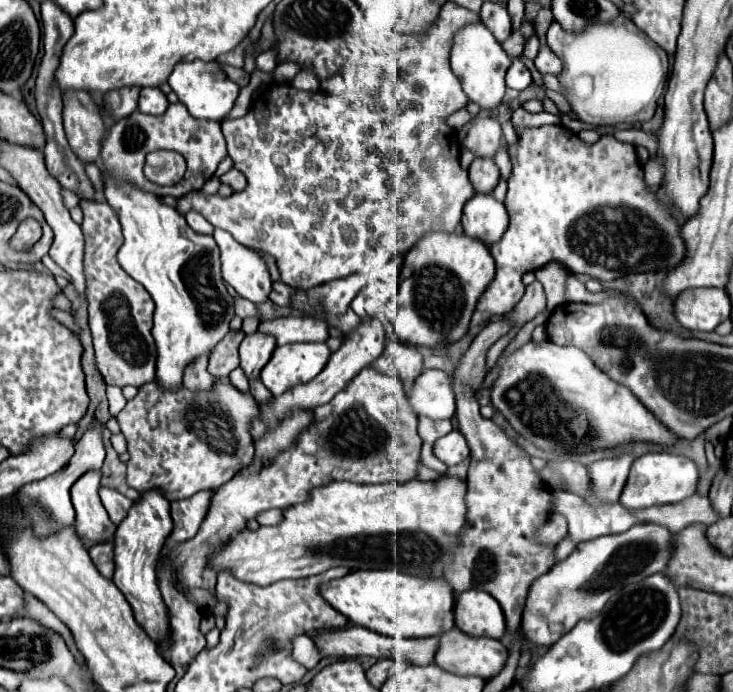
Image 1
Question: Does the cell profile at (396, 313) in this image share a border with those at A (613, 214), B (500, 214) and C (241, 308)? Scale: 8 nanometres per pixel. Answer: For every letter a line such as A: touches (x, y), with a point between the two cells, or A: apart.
A: touches (487, 286)
B: touches (476, 238)
C: apart

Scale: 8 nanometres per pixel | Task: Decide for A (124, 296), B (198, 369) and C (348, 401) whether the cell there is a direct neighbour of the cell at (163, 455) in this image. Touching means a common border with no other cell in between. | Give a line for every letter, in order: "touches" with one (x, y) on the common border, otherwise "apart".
A: touches (146, 382)
B: touches (200, 391)
C: touches (232, 478)

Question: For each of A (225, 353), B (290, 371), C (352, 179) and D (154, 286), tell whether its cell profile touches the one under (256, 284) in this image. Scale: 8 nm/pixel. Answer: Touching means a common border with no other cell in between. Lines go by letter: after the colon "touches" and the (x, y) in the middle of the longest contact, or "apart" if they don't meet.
A: apart
B: apart
C: touches (234, 238)
D: touches (219, 256)

